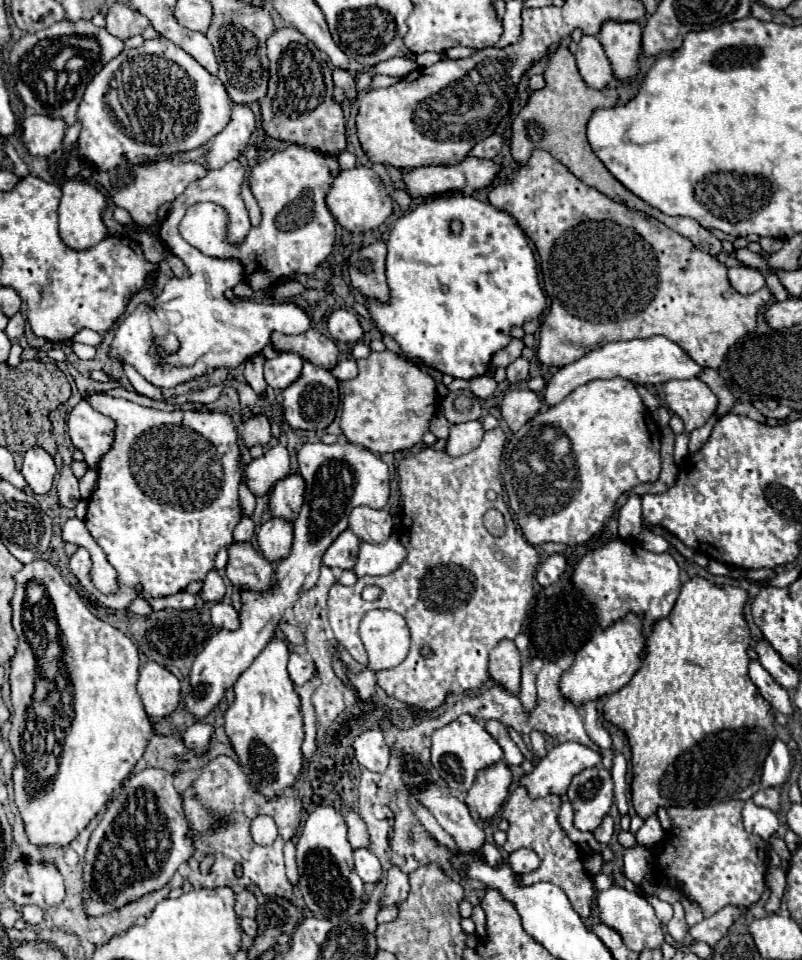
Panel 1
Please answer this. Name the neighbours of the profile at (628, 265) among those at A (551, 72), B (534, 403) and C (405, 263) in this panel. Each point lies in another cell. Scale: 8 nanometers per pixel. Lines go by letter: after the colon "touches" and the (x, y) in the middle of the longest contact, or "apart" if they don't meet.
A: touches (617, 201)
B: apart
C: touches (511, 215)

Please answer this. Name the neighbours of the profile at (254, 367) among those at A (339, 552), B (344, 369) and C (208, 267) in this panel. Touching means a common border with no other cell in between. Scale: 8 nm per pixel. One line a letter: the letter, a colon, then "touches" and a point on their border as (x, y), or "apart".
A: apart
B: apart
C: touches (252, 357)

